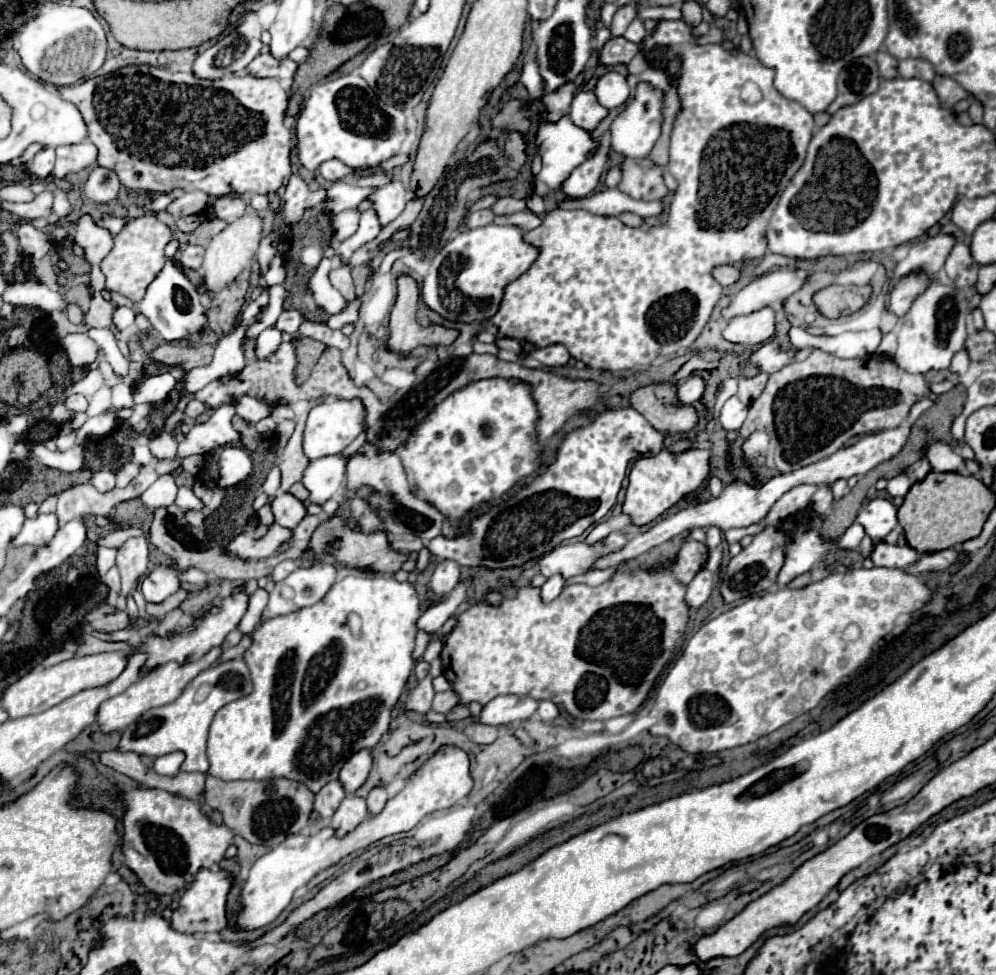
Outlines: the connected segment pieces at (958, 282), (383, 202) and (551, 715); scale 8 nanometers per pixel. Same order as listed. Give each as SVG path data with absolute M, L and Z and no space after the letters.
M957 241L945 261L945 271L953 281L953 285L957 289L971 289L977 281L977 269L979 265L971 257L969 245L963 241Z
M393 181L391 185L385 185L377 193L373 193L369 199L373 201L373 207L379 213L381 223L387 225L403 213L407 203L407 191L399 181Z
M541 701L541 703L539 703L539 707L537 707L537 717L539 717L541 721L553 721L557 715L559 715L557 705L553 705L551 701Z

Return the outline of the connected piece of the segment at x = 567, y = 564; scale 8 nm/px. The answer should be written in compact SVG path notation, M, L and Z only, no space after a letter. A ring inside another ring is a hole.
M611 533L605 539L605 543L593 545L593 549L589 549L589 545L581 545L581 543L559 545L553 551L549 551L547 555L539 557L535 561L535 569L543 577L561 575L563 579L569 579L569 577L581 575L585 569L589 569L595 559L599 559L611 551L621 549L625 545L625 541L627 541L627 535Z

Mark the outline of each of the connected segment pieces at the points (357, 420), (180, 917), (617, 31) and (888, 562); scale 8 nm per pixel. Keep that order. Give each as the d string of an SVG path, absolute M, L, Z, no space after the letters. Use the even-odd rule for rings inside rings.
M335 399L333 403L321 403L311 409L305 425L303 451L309 459L341 453L361 431L365 429L365 405L361 399Z
M201 869L195 883L189 885L185 895L181 897L177 911L171 915L171 929L179 933L217 933L223 927L227 927L225 899L227 899L229 889L231 889L231 879L227 871Z
M625 5L625 7L619 7L615 17L613 17L613 23L611 23L611 35L613 37L619 37L625 33L627 25L637 17L637 7L633 5Z
M877 543L875 551L871 553L871 559L875 567L901 567L907 569L919 559L919 553L911 547L899 547L899 545L887 545Z

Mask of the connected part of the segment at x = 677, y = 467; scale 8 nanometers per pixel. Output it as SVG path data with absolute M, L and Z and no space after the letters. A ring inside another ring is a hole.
M663 447L655 455L641 455L629 469L629 485L625 489L625 501L621 511L629 515L631 523L643 527L653 523L681 499L697 491L711 475L711 449L687 449L683 453L671 453Z

